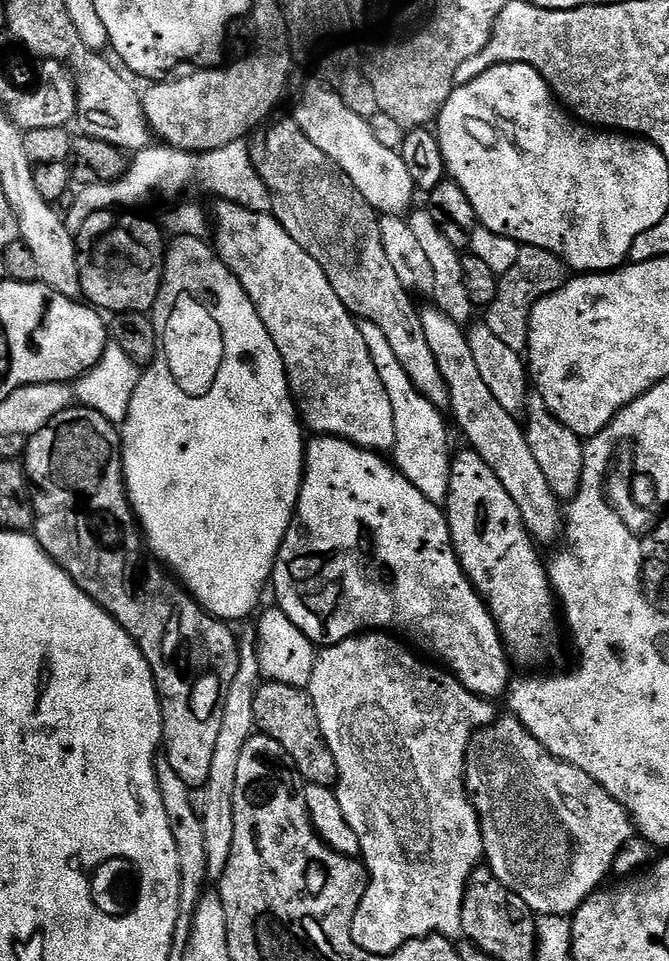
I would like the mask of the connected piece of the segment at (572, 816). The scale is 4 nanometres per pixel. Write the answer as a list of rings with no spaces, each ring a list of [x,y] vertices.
[[[511,714],[501,715],[494,723],[487,724],[472,735],[468,747],[468,765],[464,768],[464,783],[468,785],[468,795],[472,797],[472,804],[476,807],[480,819],[480,829],[484,839],[484,860],[487,867],[491,868],[498,882],[502,882],[502,886],[518,894],[518,898],[522,898],[522,902],[526,902],[526,906],[530,906],[530,910],[540,916],[571,917],[577,912],[582,902],[586,902],[586,898],[605,883],[603,880],[610,876],[612,864],[618,858],[622,846],[626,846],[626,842],[634,836],[632,815],[601,784],[594,782],[594,778],[590,778],[590,774],[586,774],[578,766],[568,764],[565,760],[550,754],[550,750],[546,750],[542,742],[538,742],[538,738],[534,738],[534,734],[530,734],[530,730],[522,726],[519,718]]]

